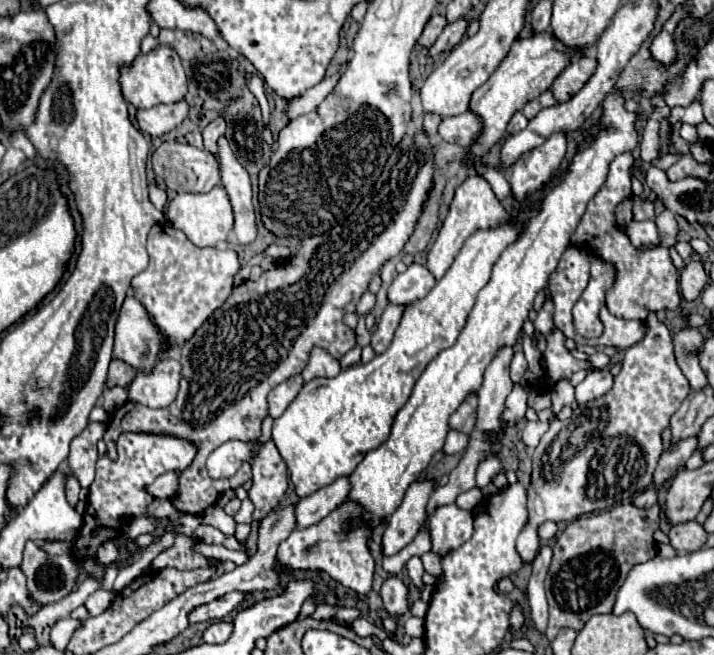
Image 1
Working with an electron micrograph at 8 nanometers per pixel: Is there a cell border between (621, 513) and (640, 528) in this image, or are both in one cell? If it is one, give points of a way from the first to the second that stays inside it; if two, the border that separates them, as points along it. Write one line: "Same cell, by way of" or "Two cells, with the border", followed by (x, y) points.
Same cell, by way of (634, 516)

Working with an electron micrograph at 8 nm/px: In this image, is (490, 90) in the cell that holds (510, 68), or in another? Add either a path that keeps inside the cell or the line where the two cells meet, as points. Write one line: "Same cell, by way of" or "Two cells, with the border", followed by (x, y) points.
Same cell, by way of (492, 91)

